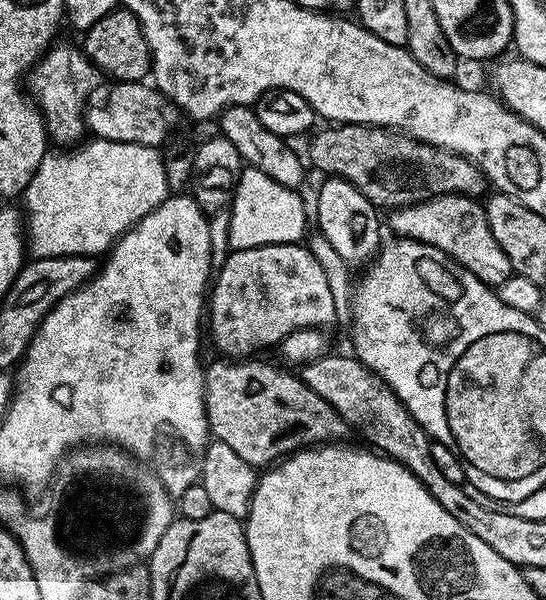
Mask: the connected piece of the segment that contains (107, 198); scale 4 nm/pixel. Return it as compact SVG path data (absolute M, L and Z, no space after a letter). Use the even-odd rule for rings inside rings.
M89 138L72 150L46 151L43 162L39 162L39 170L35 170L23 193L23 232L27 237L28 255L33 258L100 257L108 253L123 233L158 208L168 195L170 190L167 177L163 175L163 155L157 148Z

